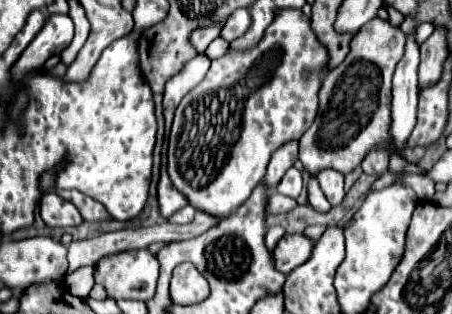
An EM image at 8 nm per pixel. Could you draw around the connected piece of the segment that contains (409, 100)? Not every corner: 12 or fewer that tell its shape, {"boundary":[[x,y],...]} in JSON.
{"boundary":[[416,26],[392,86],[396,148],[416,124],[420,44]]}

